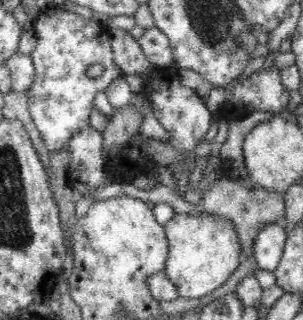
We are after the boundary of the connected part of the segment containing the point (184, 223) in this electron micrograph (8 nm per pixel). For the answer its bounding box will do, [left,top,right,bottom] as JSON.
[164,212,242,298]

